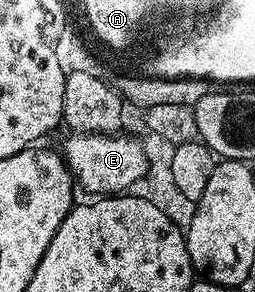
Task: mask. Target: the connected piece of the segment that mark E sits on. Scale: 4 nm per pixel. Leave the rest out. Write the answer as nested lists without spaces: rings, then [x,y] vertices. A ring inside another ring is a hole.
[[[125,133],[117,134],[71,134],[66,143],[64,158],[70,169],[73,182],[79,188],[91,191],[94,197],[109,197],[115,193],[126,193],[133,183],[146,175],[146,151]]]

